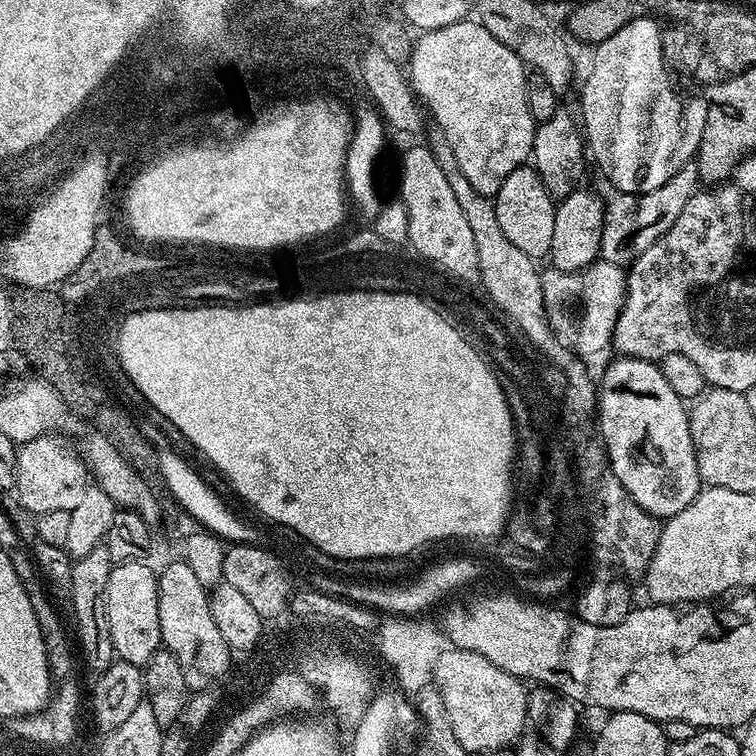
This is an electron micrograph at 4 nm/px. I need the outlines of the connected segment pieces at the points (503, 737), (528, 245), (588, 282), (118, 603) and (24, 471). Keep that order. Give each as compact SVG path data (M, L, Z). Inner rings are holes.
M452 648L438 658L431 678L440 692L454 738L458 738L465 753L491 754L499 748L515 745L524 736L529 723L525 685L506 670L494 666L494 662L482 658L482 654Z
M525 166L514 170L506 182L502 182L502 190L494 197L498 223L502 226L502 234L522 250L522 254L533 258L548 256L550 241L554 238L554 214L556 213L557 201L542 186L542 178L537 174L536 169Z
M602 259L588 268L575 272L560 272L549 267L540 277L544 311L557 341L577 357L592 356L612 343L612 331L628 295L625 269Z
M144 560L116 564L106 586L106 598L113 653L131 664L147 664L148 659L162 648L158 622L158 576L154 568L152 572L151 566Z
M49 434L34 438L19 445L16 454L16 482L14 493L20 504L33 517L50 514L50 510L72 512L74 506L82 503L82 498L90 486L88 465L79 455L68 448L63 448L56 441L55 435Z

